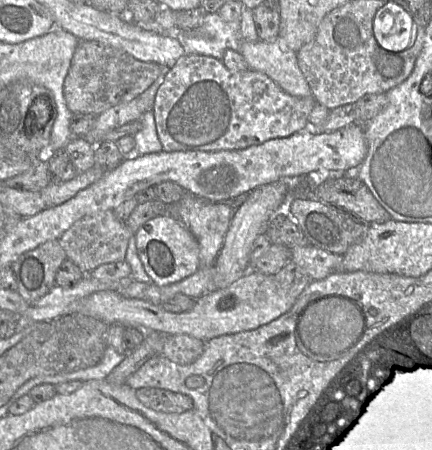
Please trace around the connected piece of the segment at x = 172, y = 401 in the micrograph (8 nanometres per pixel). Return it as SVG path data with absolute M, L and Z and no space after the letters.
M145 387L136 390L138 400L146 407L164 413L183 413L193 409L189 396L168 390Z

